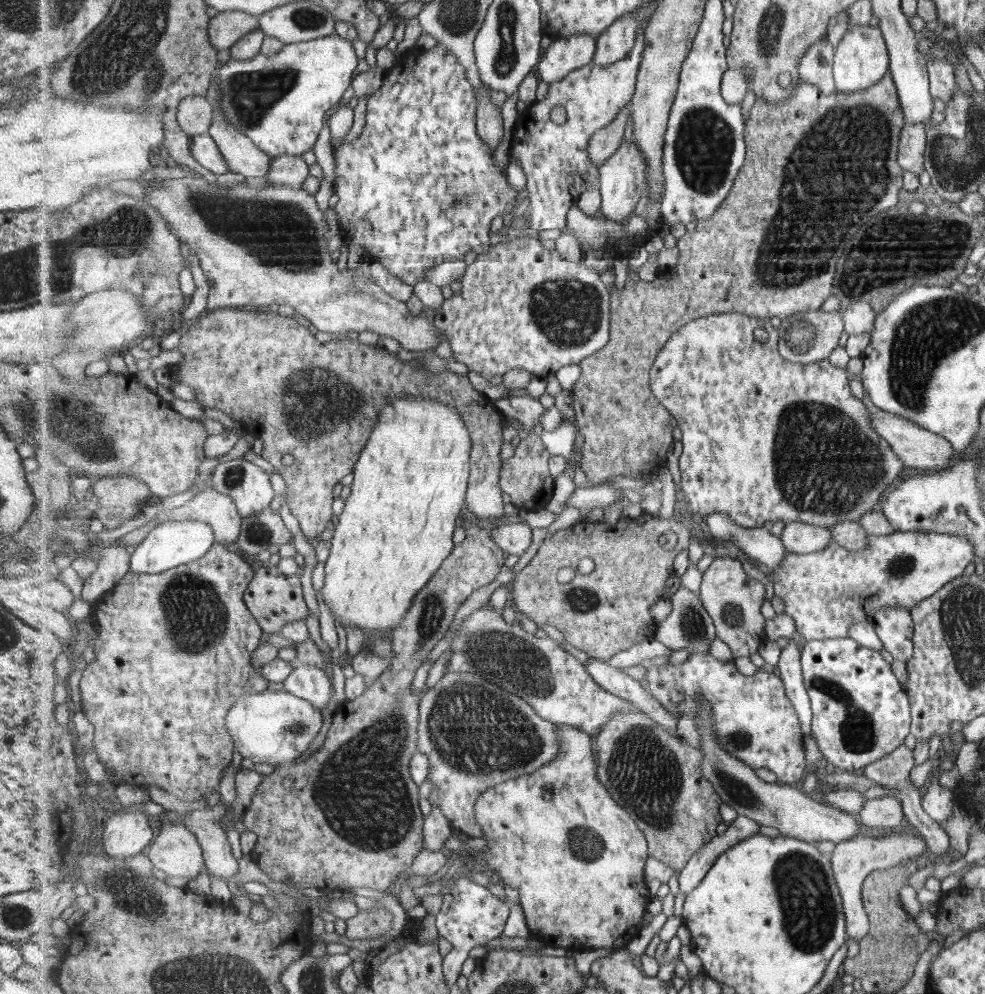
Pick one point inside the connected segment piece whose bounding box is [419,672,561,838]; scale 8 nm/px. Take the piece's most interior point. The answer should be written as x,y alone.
477,735

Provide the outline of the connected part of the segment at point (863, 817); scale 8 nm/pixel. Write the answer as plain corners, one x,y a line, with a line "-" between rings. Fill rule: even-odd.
889,792
878,799
869,799
862,808
859,821
863,826
878,830
898,826
904,818
898,799

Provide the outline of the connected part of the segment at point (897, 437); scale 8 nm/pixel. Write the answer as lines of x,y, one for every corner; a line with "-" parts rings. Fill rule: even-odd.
867,392
863,394
861,402
867,406
867,410
871,412
871,423
875,427
875,431
883,436
890,444
891,451
899,456
903,464
909,468
921,468
921,470
940,470
947,467
955,456
954,450
951,448
951,443
945,437
929,432
927,429
919,427
910,420
898,417
890,412
885,412
873,404

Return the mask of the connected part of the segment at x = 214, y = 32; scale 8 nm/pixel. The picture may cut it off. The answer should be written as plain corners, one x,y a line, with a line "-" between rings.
245,11
216,14
209,24
209,40
217,50
231,50
246,34
260,28
260,17

